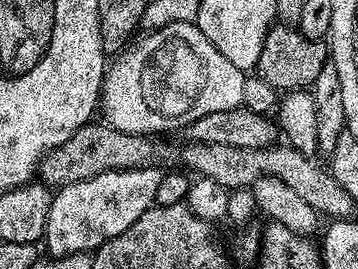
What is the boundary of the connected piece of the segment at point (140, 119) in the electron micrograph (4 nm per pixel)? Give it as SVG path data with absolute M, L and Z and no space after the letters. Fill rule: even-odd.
M194 22L167 23L167 27L146 32L144 36L142 41L134 40L114 60L118 61L106 68L99 102L100 112L105 112L104 124L128 133L163 135L167 129L184 130L195 119L211 115L211 111L231 111L241 105L246 74L215 48Z

